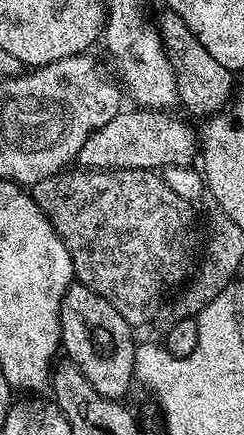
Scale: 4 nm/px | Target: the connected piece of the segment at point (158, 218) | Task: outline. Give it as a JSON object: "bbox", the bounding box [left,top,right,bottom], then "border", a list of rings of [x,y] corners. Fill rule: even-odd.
{"bbox":[32,167,200,327],"border":[[[74,167],[48,179],[40,179],[40,183],[32,187],[32,196],[60,235],[64,247],[68,247],[75,278],[96,291],[96,295],[108,299],[108,303],[112,303],[112,307],[124,315],[131,327],[153,322],[167,298],[191,276],[190,260],[194,252],[196,257],[200,249],[198,229],[194,226],[195,206],[180,199],[180,195],[168,187],[161,172],[152,169]]]}

